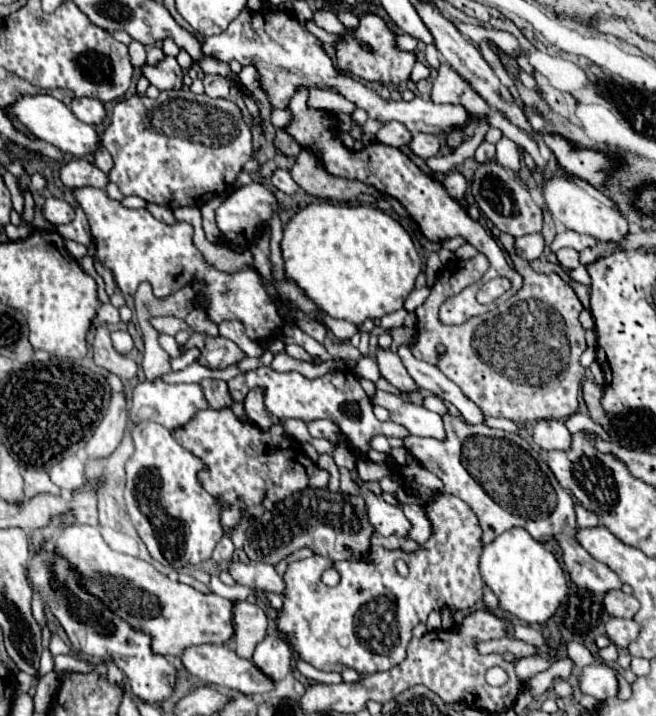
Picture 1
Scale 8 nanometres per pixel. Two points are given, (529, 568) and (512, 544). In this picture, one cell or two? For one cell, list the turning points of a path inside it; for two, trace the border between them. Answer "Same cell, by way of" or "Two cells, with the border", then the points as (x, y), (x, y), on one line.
Same cell, by way of (516, 557)

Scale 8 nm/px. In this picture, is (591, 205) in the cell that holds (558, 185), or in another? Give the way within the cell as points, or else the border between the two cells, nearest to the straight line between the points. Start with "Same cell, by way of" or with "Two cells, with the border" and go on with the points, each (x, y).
Same cell, by way of (575, 194)

